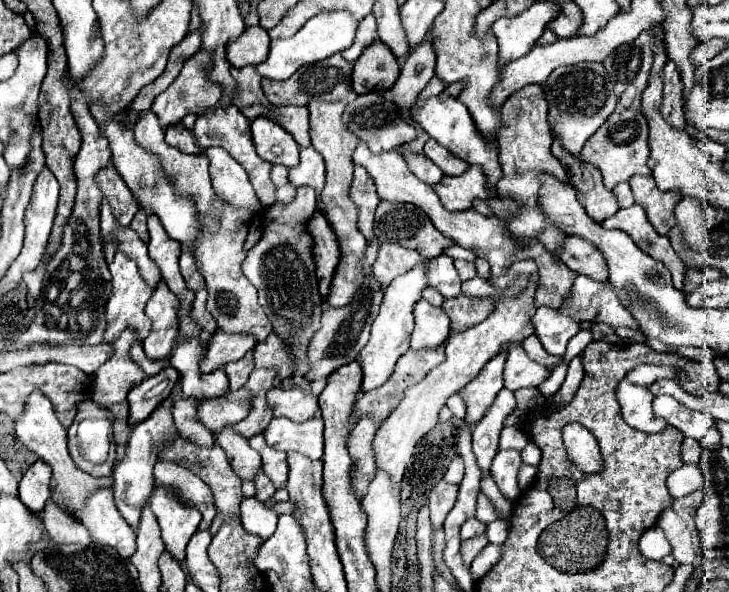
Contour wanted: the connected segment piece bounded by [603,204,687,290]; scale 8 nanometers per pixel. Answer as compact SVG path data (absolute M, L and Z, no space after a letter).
M633 204L629 208L619 210L611 218L607 218L603 222L603 226L607 230L623 230L623 232L627 232L633 238L633 242L645 254L649 254L655 260L661 260L669 268L669 272L673 276L673 286L677 290L683 290L683 278L685 278L685 272L687 272L685 264L681 262L681 258L673 250L669 238L659 236L653 230L653 226L649 224L649 220L645 216L645 210L639 204Z

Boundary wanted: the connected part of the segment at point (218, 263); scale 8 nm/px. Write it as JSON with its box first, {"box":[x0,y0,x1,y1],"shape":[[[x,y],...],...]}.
{"box":[135,110,271,342],"shape":[[[151,110],[139,114],[139,120],[135,124],[135,140],[143,148],[159,154],[163,166],[167,166],[167,170],[175,174],[175,186],[179,186],[179,194],[191,194],[199,206],[199,220],[203,230],[199,232],[199,254],[195,254],[195,260],[199,262],[199,272],[207,282],[207,290],[209,290],[207,310],[211,310],[213,318],[217,320],[217,326],[223,332],[231,332],[231,334],[233,332],[255,334],[255,338],[263,342],[271,332],[271,322],[257,302],[255,286],[245,278],[241,270],[241,264],[247,256],[243,244],[249,232],[249,222],[253,218],[253,212],[249,208],[235,208],[229,202],[221,200],[211,186],[209,161],[205,153],[198,156],[188,155],[179,152],[175,146],[169,146],[165,142],[163,128],[159,126],[159,120]]]}

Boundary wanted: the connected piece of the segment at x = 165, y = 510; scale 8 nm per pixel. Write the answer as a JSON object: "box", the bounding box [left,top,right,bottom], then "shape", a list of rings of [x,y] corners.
{"box":[151,490,201,562],"shape":[[[167,490],[153,492],[151,510],[161,526],[161,538],[165,542],[167,552],[177,562],[183,562],[185,546],[191,540],[191,536],[197,532],[201,514],[191,506],[183,506],[175,496],[167,494]]]}

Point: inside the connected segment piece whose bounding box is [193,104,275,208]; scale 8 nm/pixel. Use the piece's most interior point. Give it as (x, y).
(226, 127)

